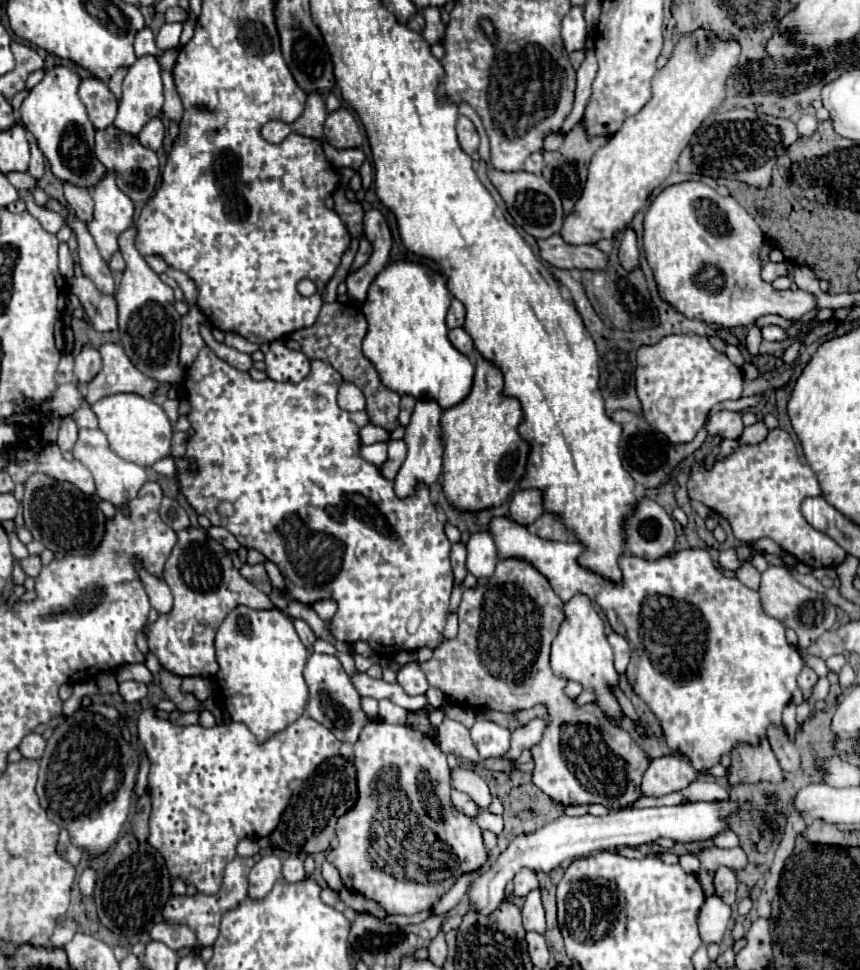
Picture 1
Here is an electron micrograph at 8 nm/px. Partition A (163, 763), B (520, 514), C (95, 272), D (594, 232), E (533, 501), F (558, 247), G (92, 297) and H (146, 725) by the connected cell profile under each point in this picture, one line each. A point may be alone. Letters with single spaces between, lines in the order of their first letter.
A H
B E
C
D
F
G

